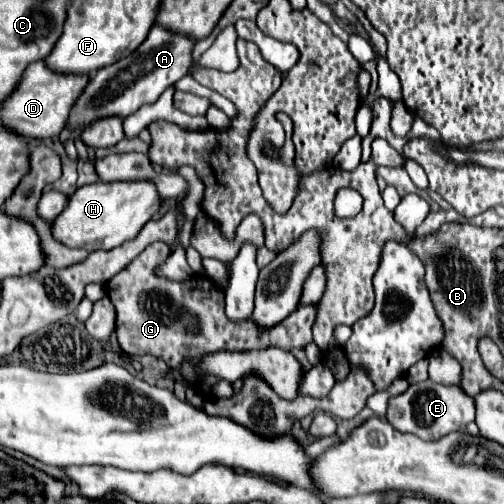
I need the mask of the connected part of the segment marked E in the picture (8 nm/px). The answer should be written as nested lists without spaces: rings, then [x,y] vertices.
[[[424,380],[410,384],[404,394],[390,400],[386,420],[400,432],[416,434],[422,440],[440,440],[448,432],[462,430],[474,420],[474,398],[468,398],[460,386],[444,386],[432,380]]]

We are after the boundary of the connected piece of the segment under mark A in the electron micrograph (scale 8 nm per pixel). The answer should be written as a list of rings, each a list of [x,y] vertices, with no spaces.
[[[154,24],[148,38],[124,60],[118,60],[110,66],[100,68],[90,78],[84,94],[78,98],[78,102],[72,106],[68,124],[74,126],[86,126],[94,120],[106,118],[106,116],[120,116],[126,118],[134,114],[144,104],[154,104],[158,96],[178,82],[182,76],[188,74],[192,66],[192,50],[196,40],[192,40],[186,34],[164,30],[164,26]]]

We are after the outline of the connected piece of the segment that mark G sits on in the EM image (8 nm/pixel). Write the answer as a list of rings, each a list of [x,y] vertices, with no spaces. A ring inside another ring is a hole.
[[[162,242],[150,244],[136,260],[132,260],[122,272],[118,272],[112,280],[108,280],[108,298],[116,308],[116,340],[120,348],[130,356],[144,356],[152,354],[162,358],[170,368],[180,368],[184,360],[200,360],[200,356],[218,352],[218,350],[230,350],[230,352],[246,352],[246,350],[264,350],[264,348],[306,348],[312,340],[312,324],[316,320],[316,304],[300,304],[294,314],[284,318],[276,328],[256,328],[252,318],[244,320],[244,324],[232,324],[224,312],[224,292],[202,274],[194,274],[186,278],[186,282],[174,282],[168,278],[156,276],[156,268],[166,262],[168,258],[168,246]],[[192,324],[200,324],[200,332],[188,332]]]

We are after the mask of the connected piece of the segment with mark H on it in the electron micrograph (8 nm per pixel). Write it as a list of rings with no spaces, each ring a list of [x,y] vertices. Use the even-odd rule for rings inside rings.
[[[148,180],[132,182],[94,182],[78,188],[66,210],[52,222],[54,238],[70,248],[110,250],[138,236],[140,228],[154,218],[162,206],[162,196],[156,190],[156,184]]]

